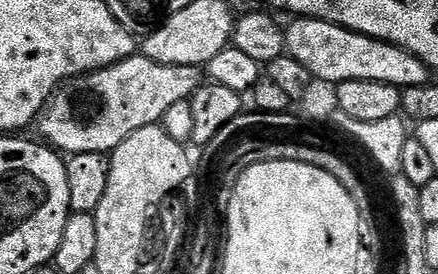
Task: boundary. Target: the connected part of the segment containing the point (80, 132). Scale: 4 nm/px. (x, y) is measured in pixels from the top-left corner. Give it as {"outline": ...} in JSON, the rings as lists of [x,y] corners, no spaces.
{"outline":[[[135,54],[107,68],[63,80],[38,115],[36,129],[59,153],[109,154],[136,130],[158,124],[169,108],[189,100],[203,83],[204,72],[199,66],[168,66]]]}

